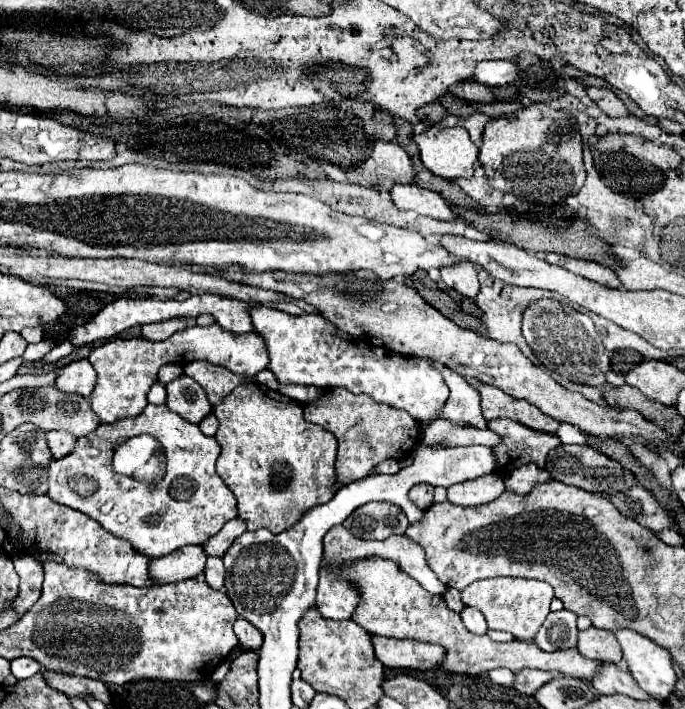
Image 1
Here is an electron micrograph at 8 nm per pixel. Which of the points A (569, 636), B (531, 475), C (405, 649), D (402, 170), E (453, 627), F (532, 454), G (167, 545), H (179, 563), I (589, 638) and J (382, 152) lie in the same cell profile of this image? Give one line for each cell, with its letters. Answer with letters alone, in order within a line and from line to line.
A
B
C
D J
E
F
G
H
I

